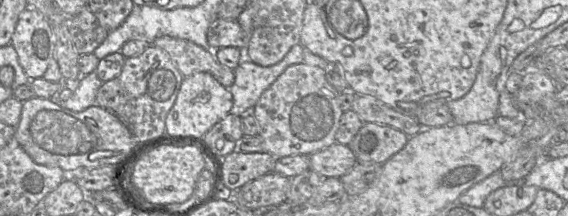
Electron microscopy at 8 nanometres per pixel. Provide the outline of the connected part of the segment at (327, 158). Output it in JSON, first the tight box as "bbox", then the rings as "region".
{"bbox":[309,142,358,178],"region":[[[337,142],[312,153],[309,157],[310,170],[327,178],[340,178],[358,163],[350,147]]]}

